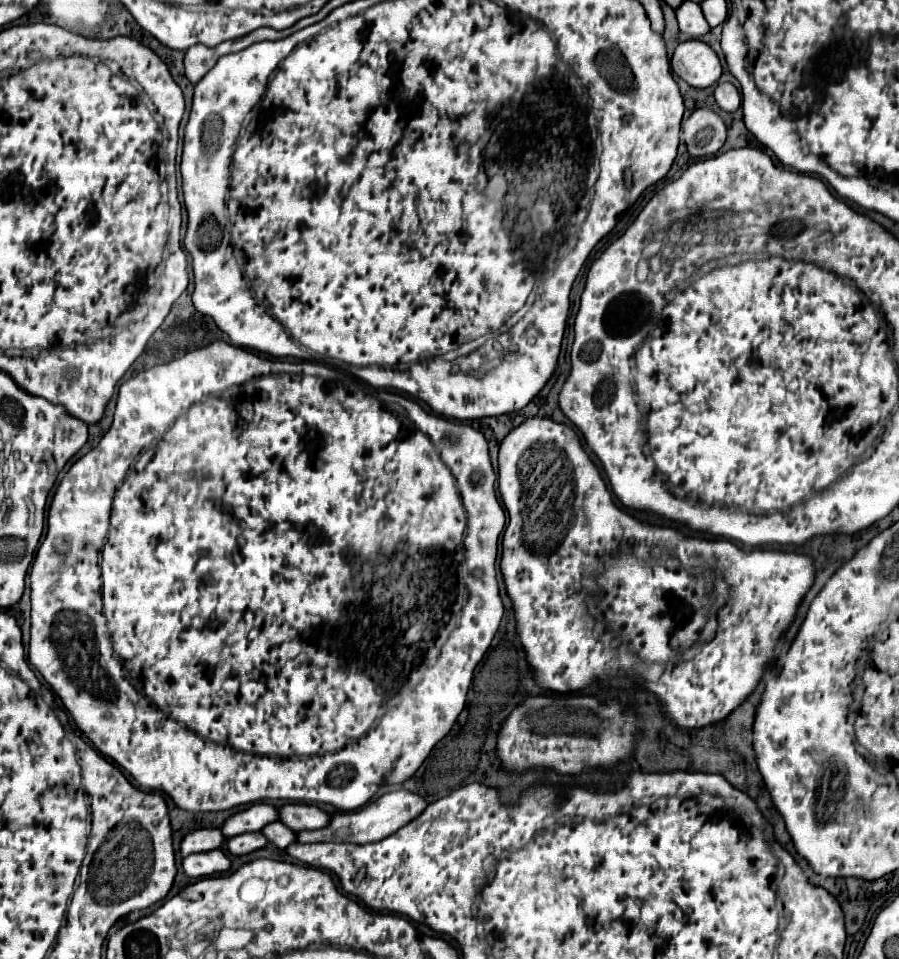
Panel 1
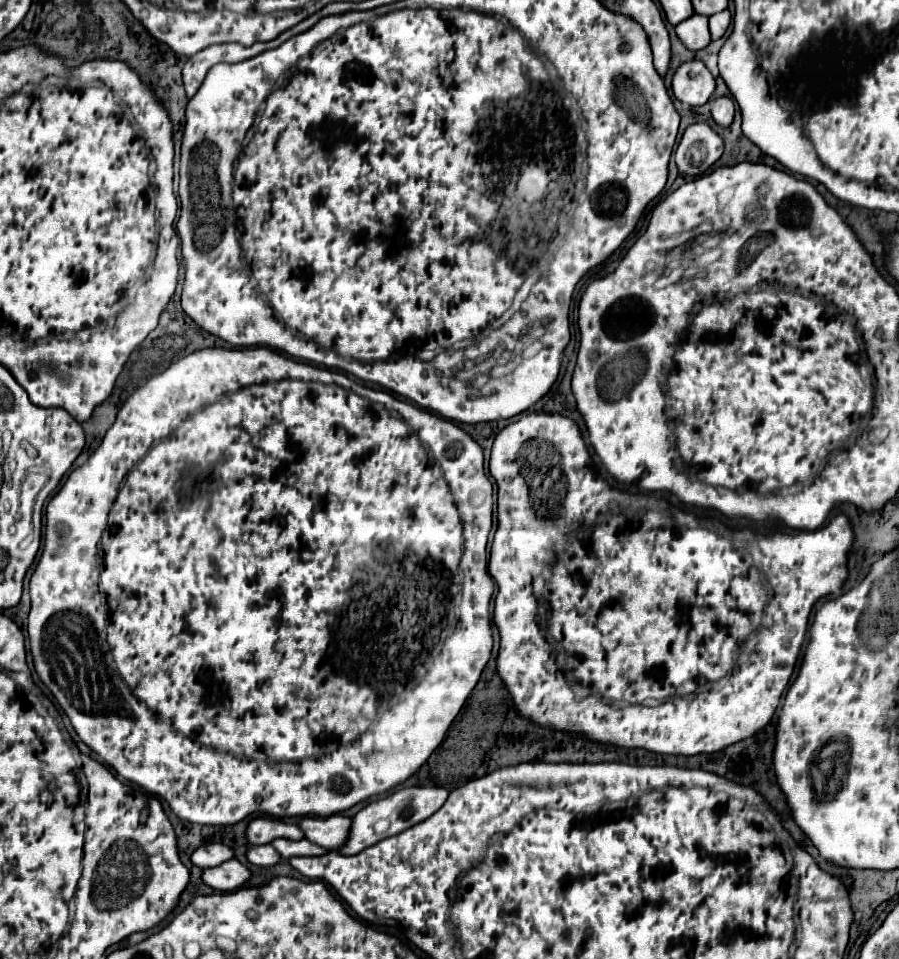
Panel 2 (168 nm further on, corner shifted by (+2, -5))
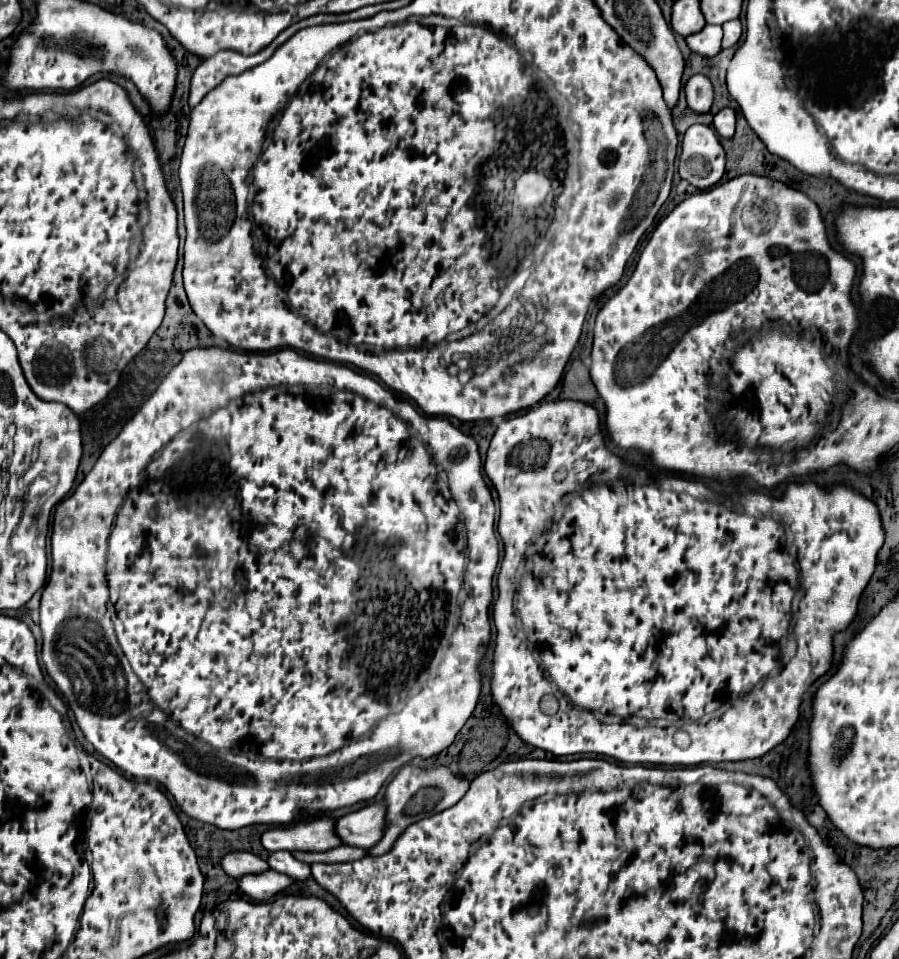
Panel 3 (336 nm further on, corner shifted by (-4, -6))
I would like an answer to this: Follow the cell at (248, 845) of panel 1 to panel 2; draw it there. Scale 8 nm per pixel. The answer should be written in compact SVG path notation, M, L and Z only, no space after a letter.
M257 845L257 847L247 849L247 861L253 865L259 865L259 867L275 865L279 859L281 859L279 853L271 845Z

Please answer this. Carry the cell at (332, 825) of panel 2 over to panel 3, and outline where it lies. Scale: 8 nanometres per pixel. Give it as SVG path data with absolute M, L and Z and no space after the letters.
M375 802L357 812L345 814L337 820L337 834L349 846L371 848L383 838L385 810L385 802Z

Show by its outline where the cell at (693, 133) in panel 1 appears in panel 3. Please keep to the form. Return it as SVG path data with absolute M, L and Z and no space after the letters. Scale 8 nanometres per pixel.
M693 124L681 142L679 176L699 190L715 186L725 172L725 150L713 128Z

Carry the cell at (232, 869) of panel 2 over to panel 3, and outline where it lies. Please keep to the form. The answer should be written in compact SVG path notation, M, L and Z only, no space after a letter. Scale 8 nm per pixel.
M267 870L263 874L249 874L249 876L243 876L239 880L239 888L251 896L253 900L259 900L259 902L267 902L271 900L275 894L287 890L295 880L287 874L279 874L275 870Z

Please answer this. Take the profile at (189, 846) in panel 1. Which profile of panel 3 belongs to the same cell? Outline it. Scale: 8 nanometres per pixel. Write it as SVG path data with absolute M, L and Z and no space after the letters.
M231 852L223 858L221 866L231 878L243 878L247 874L261 874L269 870L269 864L251 852Z

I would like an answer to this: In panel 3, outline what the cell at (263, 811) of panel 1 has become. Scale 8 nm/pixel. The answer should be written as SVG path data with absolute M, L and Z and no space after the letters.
M323 814L319 818L301 818L291 826L267 830L261 842L269 852L325 852L343 844L335 834L335 822L335 818Z

